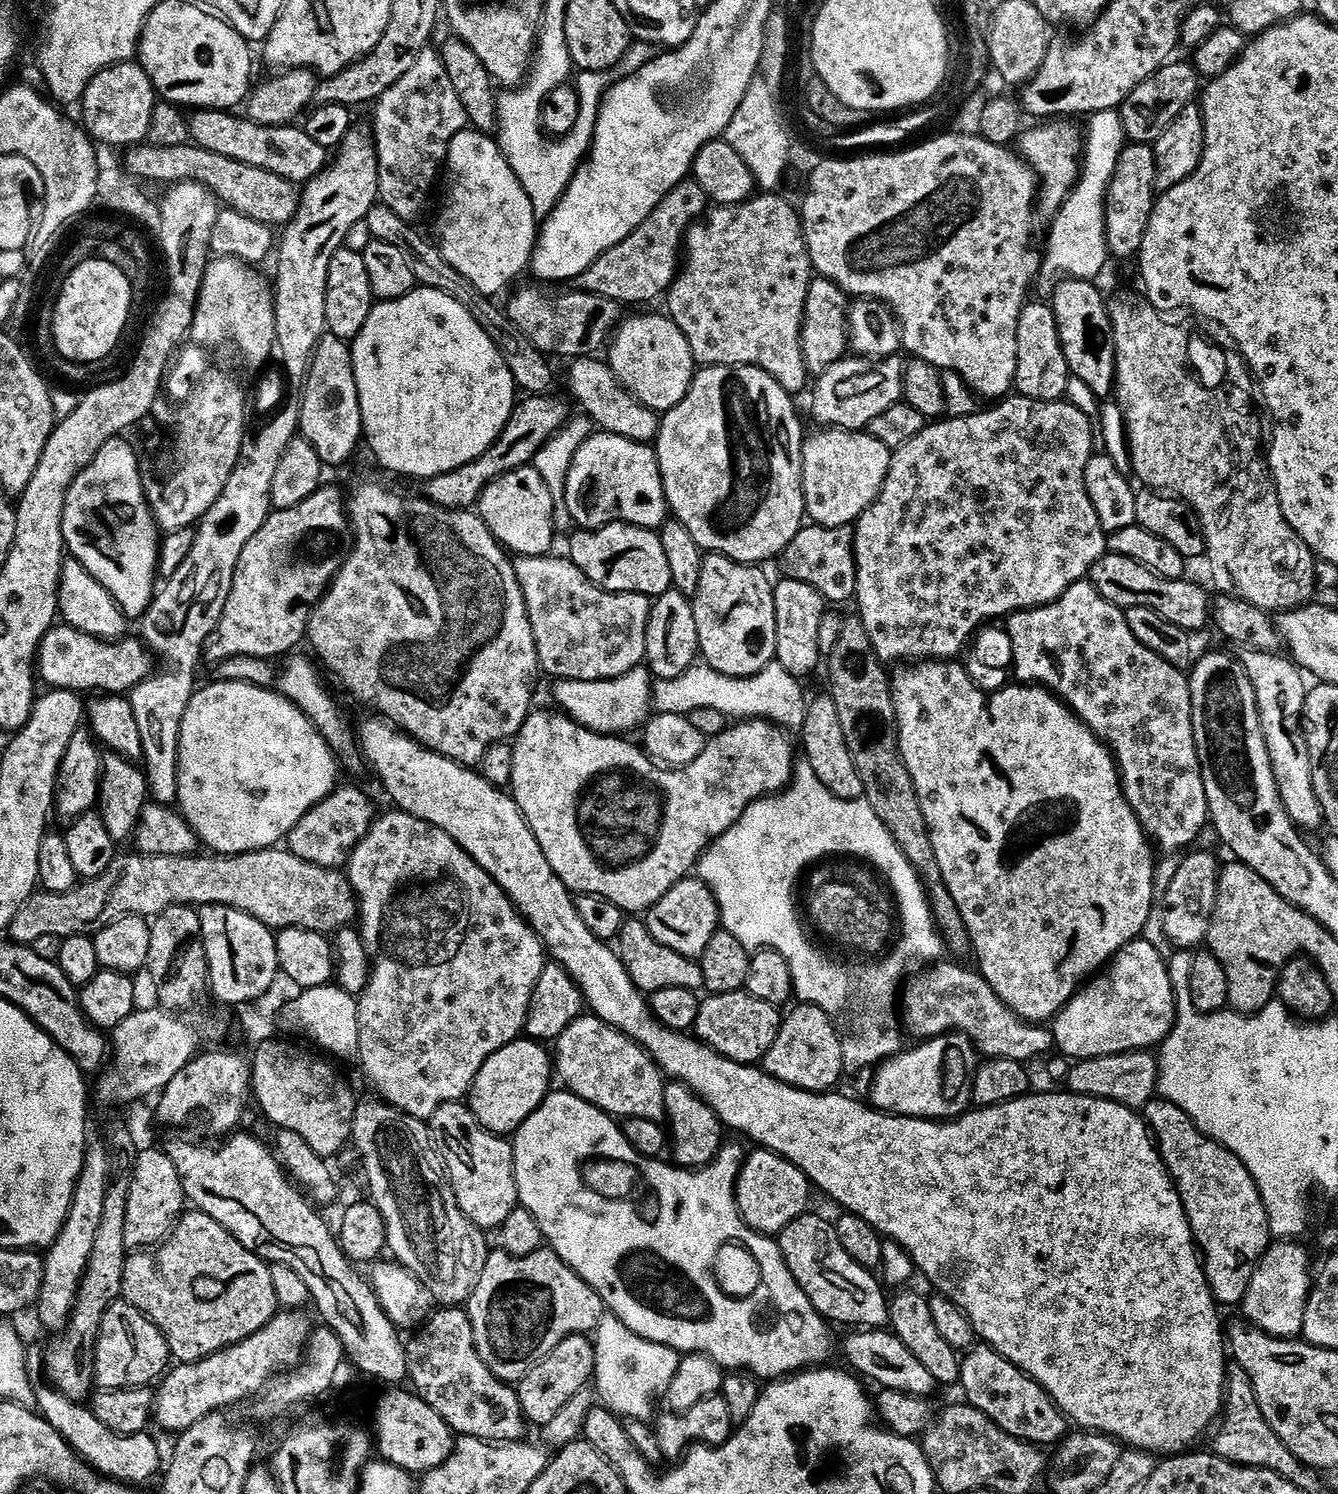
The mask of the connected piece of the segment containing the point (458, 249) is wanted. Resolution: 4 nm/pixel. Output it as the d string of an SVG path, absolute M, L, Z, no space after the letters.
M473 128L460 131L451 143L446 161L446 180L447 176L446 207L441 210L438 220L440 252L446 262L469 279L482 294L494 298L498 292L507 293L517 283L515 280L529 271L538 239L538 217L526 190L522 190L522 182L518 182L499 143L491 135Z

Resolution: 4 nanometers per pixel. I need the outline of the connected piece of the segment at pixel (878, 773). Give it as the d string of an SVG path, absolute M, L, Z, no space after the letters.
M852 614L852 617L849 615L845 619L838 646L834 646L829 660L832 660L828 664L828 676L832 679L830 695L838 706L838 718L842 721L842 732L846 734L846 746L850 746L854 766L858 766L858 774L862 774L863 799L874 806L874 814L882 818L928 889L932 917L936 919L936 927L944 938L947 951L956 955L953 957L964 958L960 956L967 952L969 955L972 940L968 937L966 922L944 884L944 875L938 866L938 854L934 854L934 842L930 842L926 814L922 814L920 799L914 790L914 778L910 778L910 770L906 768L900 753L890 672L884 661L878 658L870 642L870 634L859 615Z

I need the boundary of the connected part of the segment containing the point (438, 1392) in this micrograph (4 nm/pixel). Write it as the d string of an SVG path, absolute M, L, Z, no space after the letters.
M443 1307L437 1309L414 1335L416 1335L414 1340L412 1342L410 1340L406 1346L408 1350L410 1382L411 1384L414 1384L415 1387L413 1386L413 1389L417 1392L417 1395L422 1396L427 1404L431 1406L445 1422L447 1422L450 1428L463 1436L476 1437L479 1440L490 1441L492 1443L519 1443L525 1439L524 1434L526 1430L528 1430L528 1423L524 1418L523 1410L521 1410L519 1391L513 1385L498 1379L498 1377L493 1375L491 1370L485 1366L477 1351L475 1333L465 1309L462 1309L461 1307Z

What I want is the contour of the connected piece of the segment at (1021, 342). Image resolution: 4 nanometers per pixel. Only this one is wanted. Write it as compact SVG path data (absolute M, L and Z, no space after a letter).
M1048 302L1025 304L1018 320L1018 370L1016 371L1015 391L1019 395L1034 398L1038 402L1063 400L1072 378L1062 340L1059 338L1058 322L1055 321L1052 304Z

